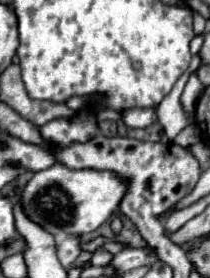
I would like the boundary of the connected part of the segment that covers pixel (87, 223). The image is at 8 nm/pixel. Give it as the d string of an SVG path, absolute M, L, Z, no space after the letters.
M61 163L45 171L37 171L21 191L21 207L25 215L41 225L51 235L85 235L105 223L119 207L127 185L111 171L93 169L69 169Z

